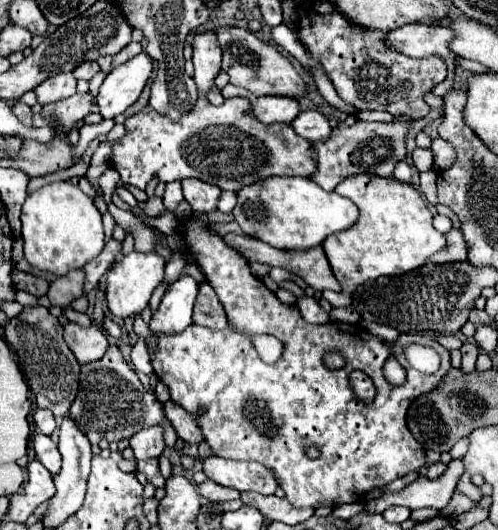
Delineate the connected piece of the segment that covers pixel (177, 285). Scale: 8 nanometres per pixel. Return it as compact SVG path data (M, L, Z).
M180 276L168 286L158 312L152 316L150 330L162 334L180 334L192 324L192 308L200 284L192 276Z

